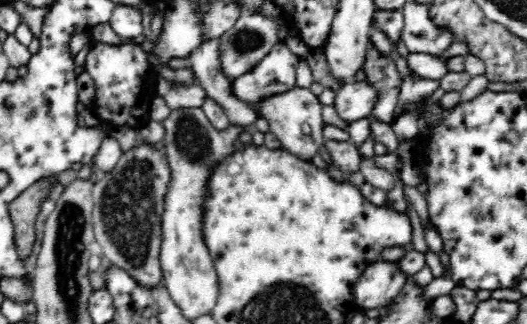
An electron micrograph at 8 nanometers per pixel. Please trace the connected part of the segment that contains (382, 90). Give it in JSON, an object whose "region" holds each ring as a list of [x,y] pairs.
{"region":[[[373,48],[365,55],[366,62],[361,70],[365,70],[365,80],[376,90],[378,99],[371,111],[370,117],[381,123],[392,124],[401,95],[403,77],[393,62],[392,55],[383,58],[381,51]]]}

